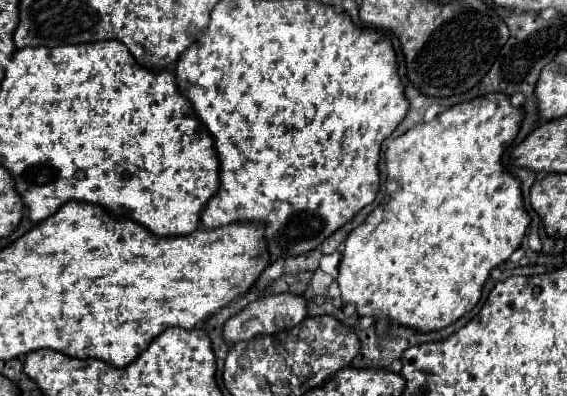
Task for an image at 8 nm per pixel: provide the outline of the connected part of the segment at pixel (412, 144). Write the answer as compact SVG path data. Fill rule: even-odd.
M485 94L485 96L473 98L473 100L467 100L467 102L459 102L451 108L443 110L431 122L421 122L421 124L413 126L411 130L397 136L389 144L389 148L385 152L385 156L387 156L387 182L385 182L387 200L385 200L383 206L377 206L367 216L367 220L347 236L347 242L345 242L345 248L343 248L343 258L341 258L339 276L337 276L337 284L339 284L339 290L341 290L343 304L355 304L359 316L373 316L375 320L387 318L387 320L395 320L399 324L411 326L411 328L421 330L421 332L431 332L431 330L439 330L439 328L445 328L445 326L453 324L469 308L473 308L479 302L481 288L483 288L485 280L489 278L491 270L499 262L507 260L521 246L521 242L525 238L525 232L527 232L527 226L531 222L531 216L523 206L521 180L517 176L509 174L505 170L503 162L501 162L505 148L511 146L513 140L517 138L521 122L523 122L523 108L511 106L507 94Z

